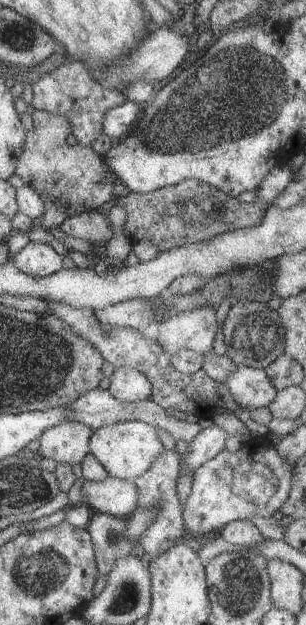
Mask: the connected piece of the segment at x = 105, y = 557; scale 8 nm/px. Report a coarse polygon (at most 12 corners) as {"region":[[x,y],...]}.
{"region":[[95,512],[88,533],[99,576],[135,544],[124,536],[128,518]]}

